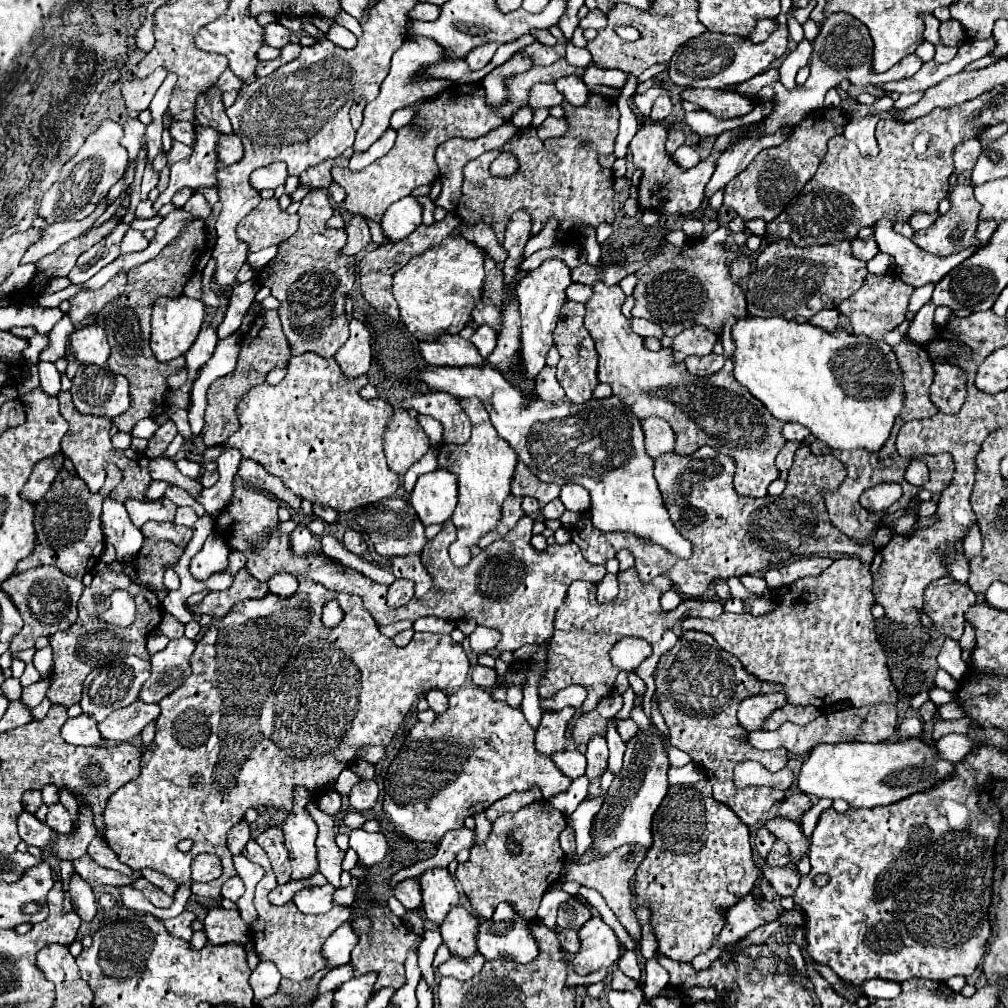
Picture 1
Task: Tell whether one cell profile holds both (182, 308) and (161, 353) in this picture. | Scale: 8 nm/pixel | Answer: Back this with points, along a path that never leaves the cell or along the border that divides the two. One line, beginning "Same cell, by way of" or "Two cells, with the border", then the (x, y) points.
Same cell, by way of (166, 346)

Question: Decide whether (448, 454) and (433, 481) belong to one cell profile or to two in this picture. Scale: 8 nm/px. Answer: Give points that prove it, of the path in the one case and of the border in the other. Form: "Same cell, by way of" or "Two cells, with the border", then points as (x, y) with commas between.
Two cells, with the border (437, 469), (447, 470), (448, 472), (451, 472), (452, 474), (454, 474), (455, 479), (457, 480), (457, 504), (451, 519)

